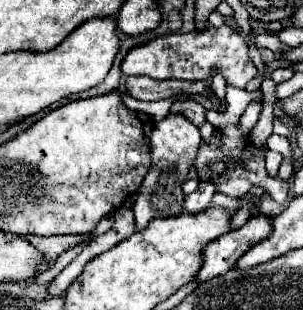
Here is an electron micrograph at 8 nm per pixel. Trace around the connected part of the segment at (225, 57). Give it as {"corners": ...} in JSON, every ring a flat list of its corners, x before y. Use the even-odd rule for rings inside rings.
{"corners":[[208,26,204,32,190,32,190,34,166,34,158,36,146,44,134,46,124,56,120,70,124,76,150,76,156,80,166,78,180,78,180,80,206,80,212,74,212,68,222,72,226,82,244,88,248,80,252,80,258,70,248,56,248,44,240,34,236,34,230,26]]}

